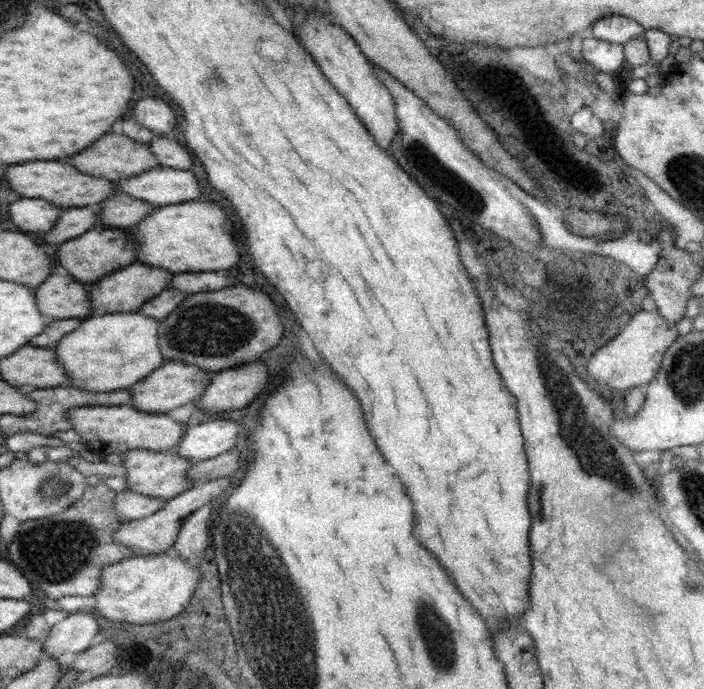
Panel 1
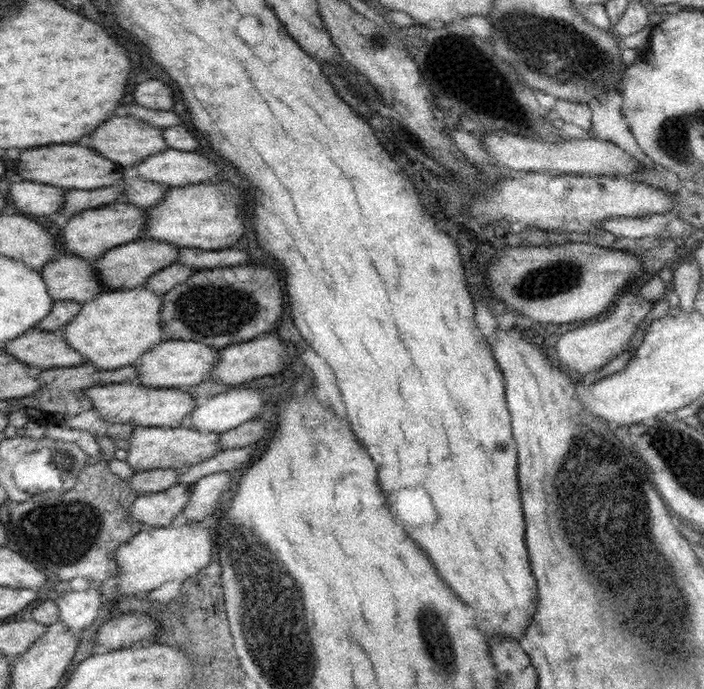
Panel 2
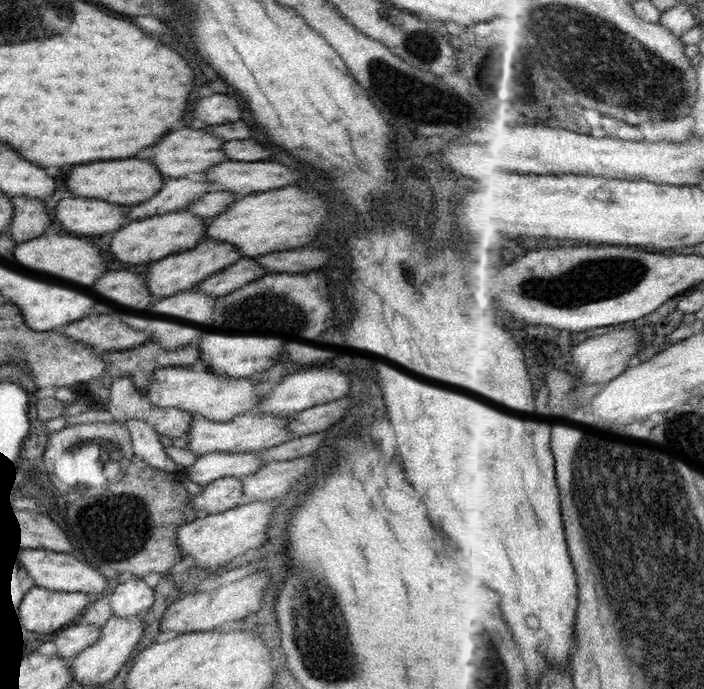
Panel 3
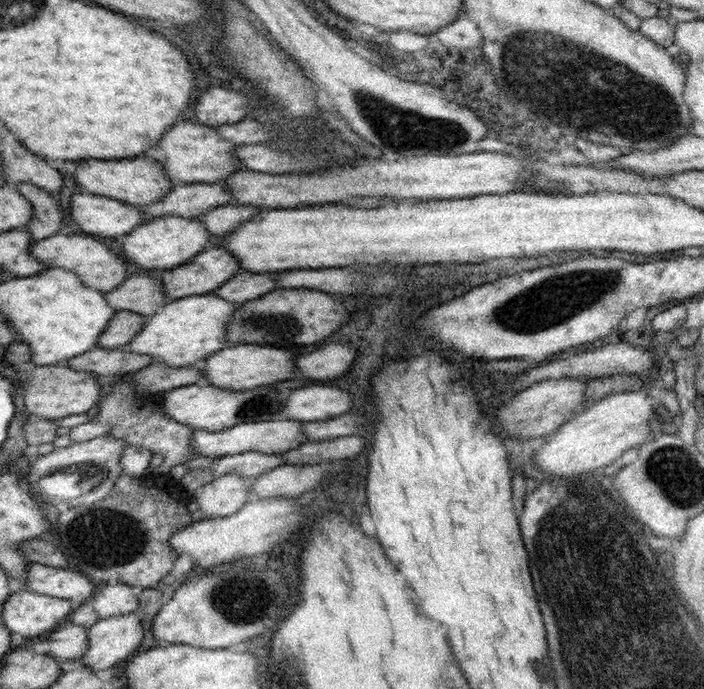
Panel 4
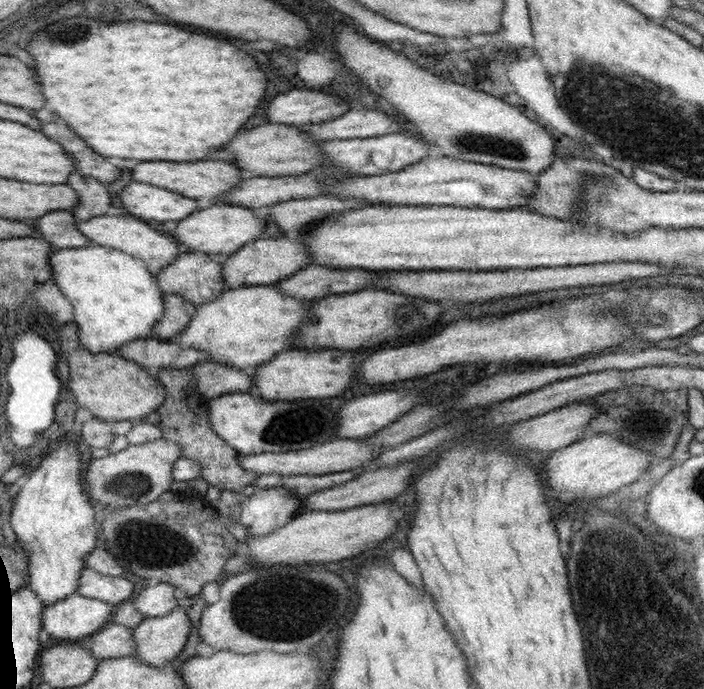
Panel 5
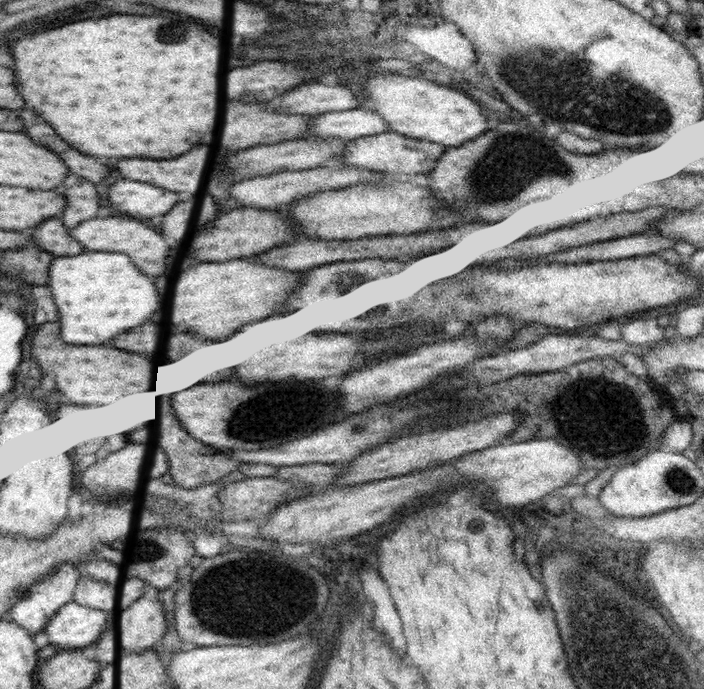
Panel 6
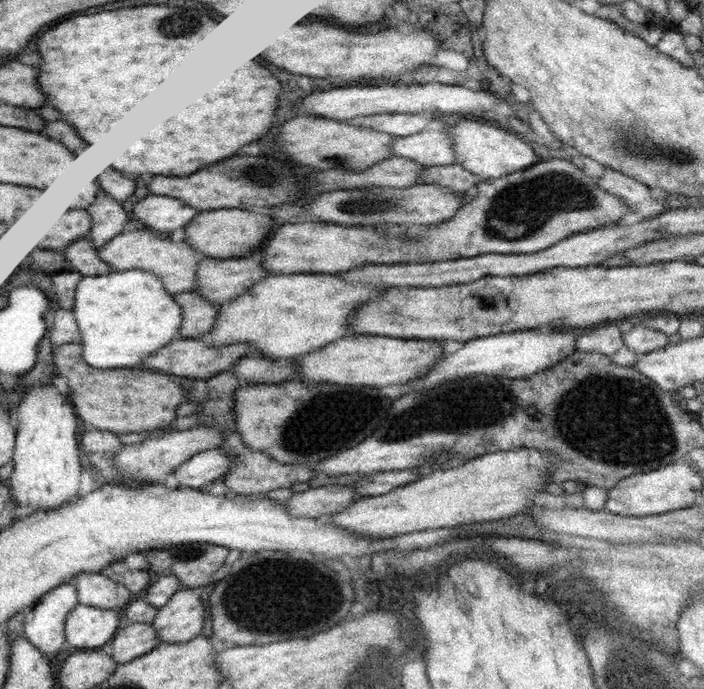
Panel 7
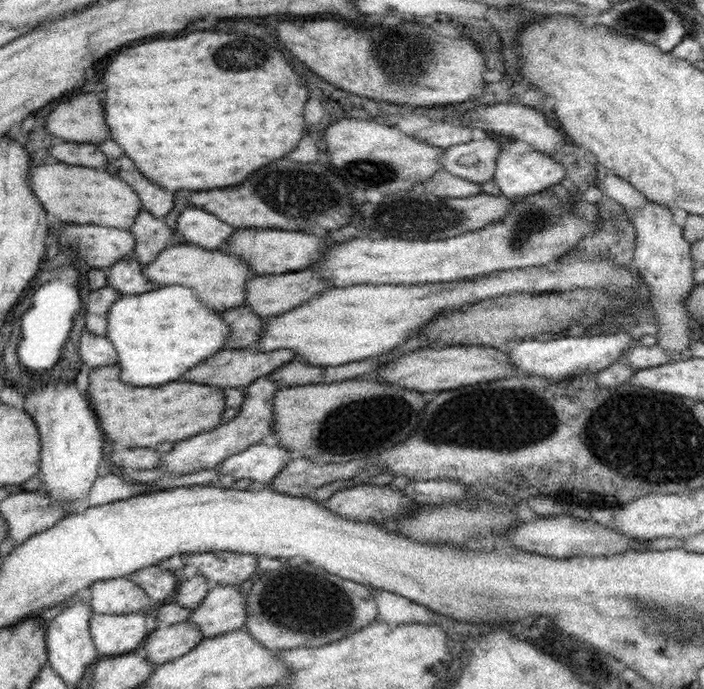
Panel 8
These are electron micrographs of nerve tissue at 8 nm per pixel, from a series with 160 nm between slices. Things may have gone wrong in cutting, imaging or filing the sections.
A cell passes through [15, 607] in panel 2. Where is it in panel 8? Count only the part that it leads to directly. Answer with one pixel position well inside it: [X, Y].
[125, 633]

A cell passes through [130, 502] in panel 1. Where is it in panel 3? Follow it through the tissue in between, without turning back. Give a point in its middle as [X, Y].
[212, 466]

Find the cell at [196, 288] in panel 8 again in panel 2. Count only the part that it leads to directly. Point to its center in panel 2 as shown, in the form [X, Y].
[13, 236]

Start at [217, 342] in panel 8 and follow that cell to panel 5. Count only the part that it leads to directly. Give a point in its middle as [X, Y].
[111, 293]

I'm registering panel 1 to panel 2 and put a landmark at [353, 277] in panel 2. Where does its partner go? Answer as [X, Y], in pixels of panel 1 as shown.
[368, 299]

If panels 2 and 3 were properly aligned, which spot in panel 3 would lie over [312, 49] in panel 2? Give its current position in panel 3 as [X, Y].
[358, 59]

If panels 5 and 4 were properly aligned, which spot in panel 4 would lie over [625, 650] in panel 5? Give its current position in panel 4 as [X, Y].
[592, 637]

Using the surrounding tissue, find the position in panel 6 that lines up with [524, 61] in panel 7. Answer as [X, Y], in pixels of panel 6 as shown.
[484, 27]

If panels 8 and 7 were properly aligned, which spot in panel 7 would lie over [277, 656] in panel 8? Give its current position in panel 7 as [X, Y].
[253, 648]

